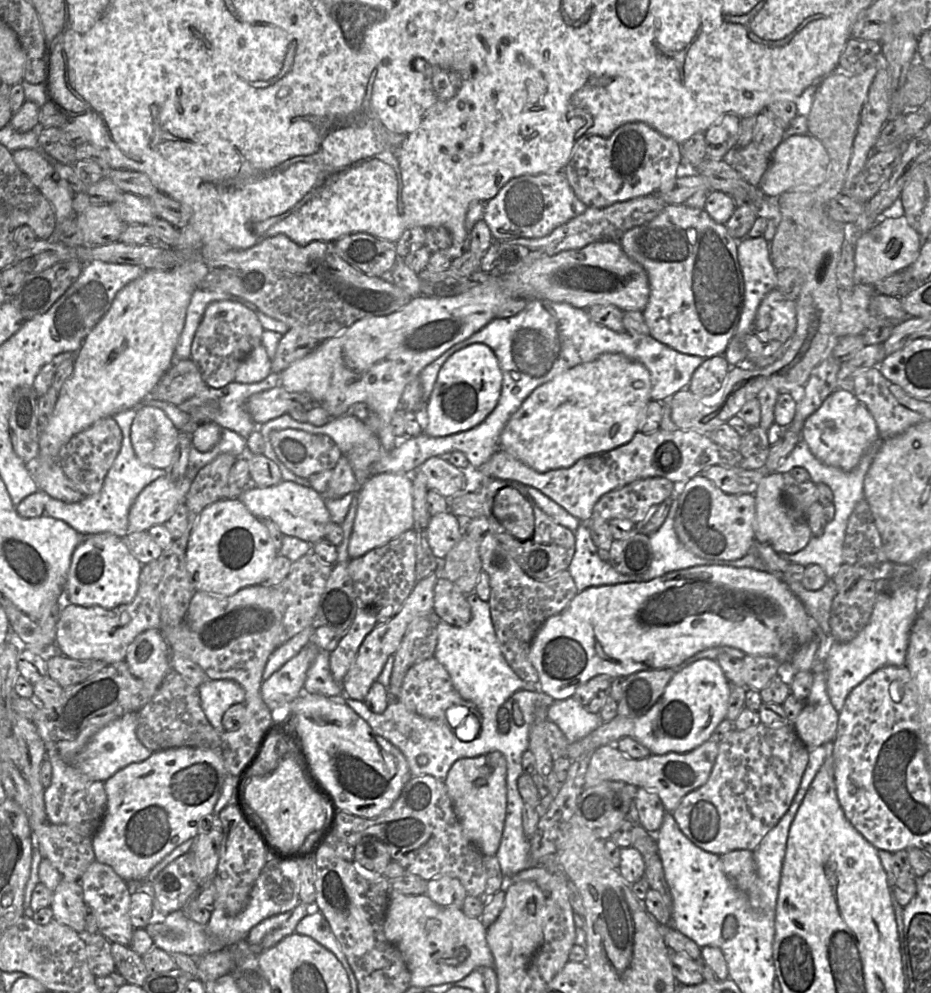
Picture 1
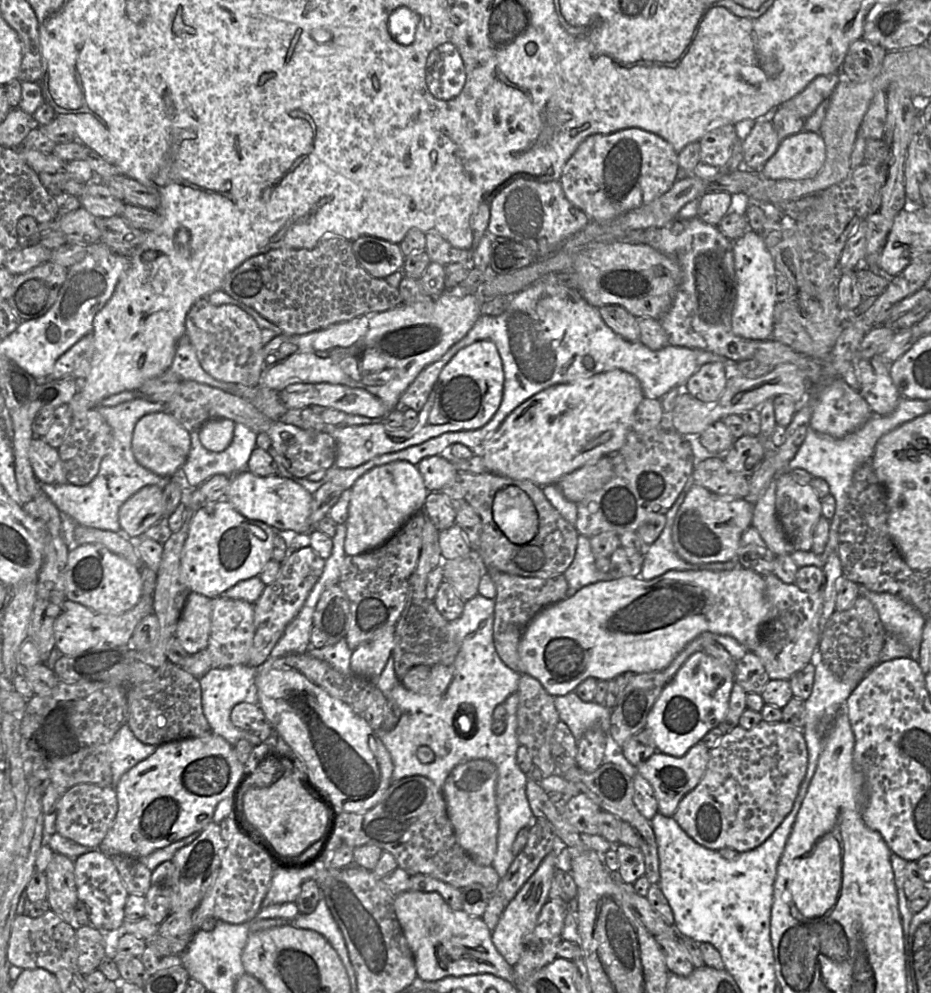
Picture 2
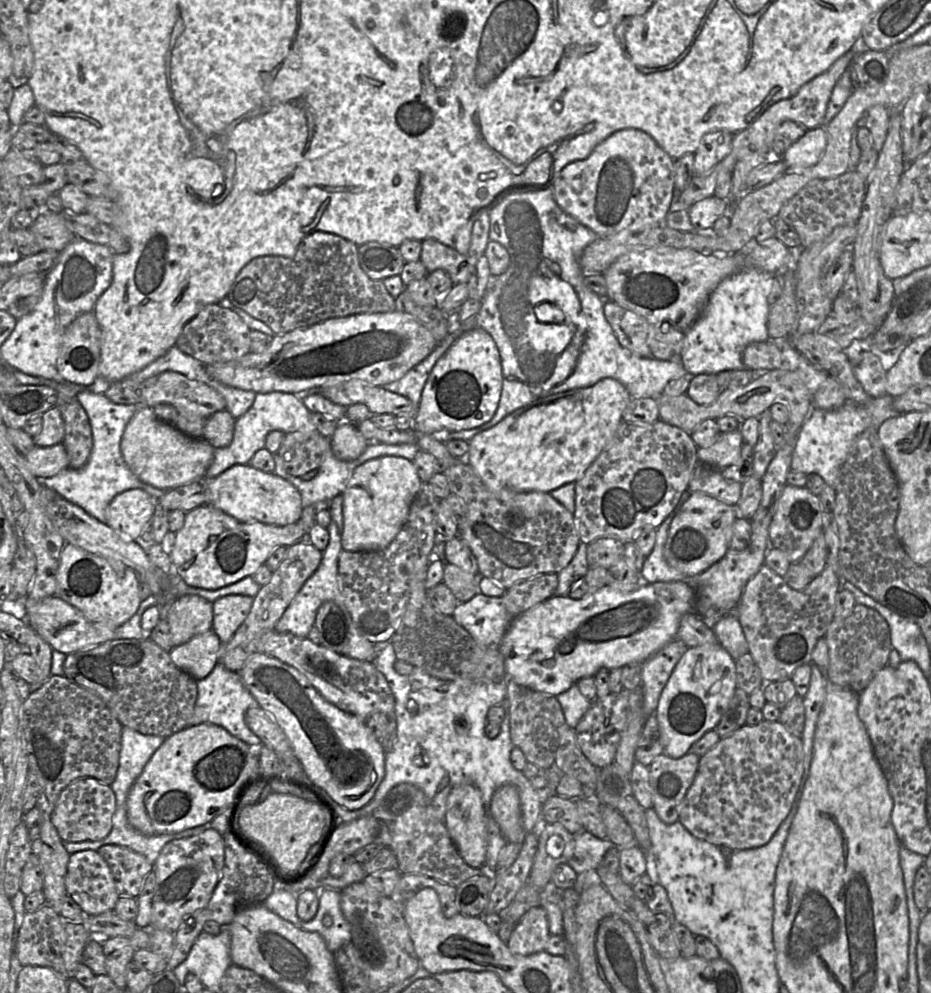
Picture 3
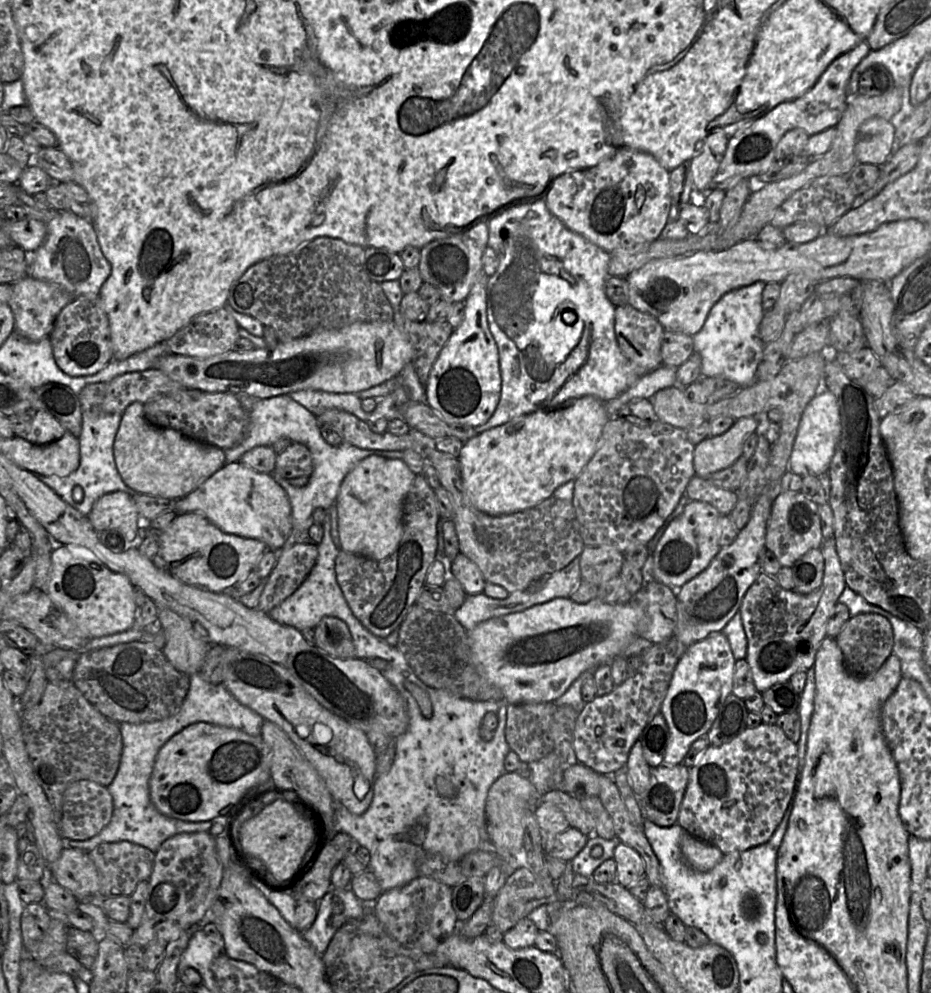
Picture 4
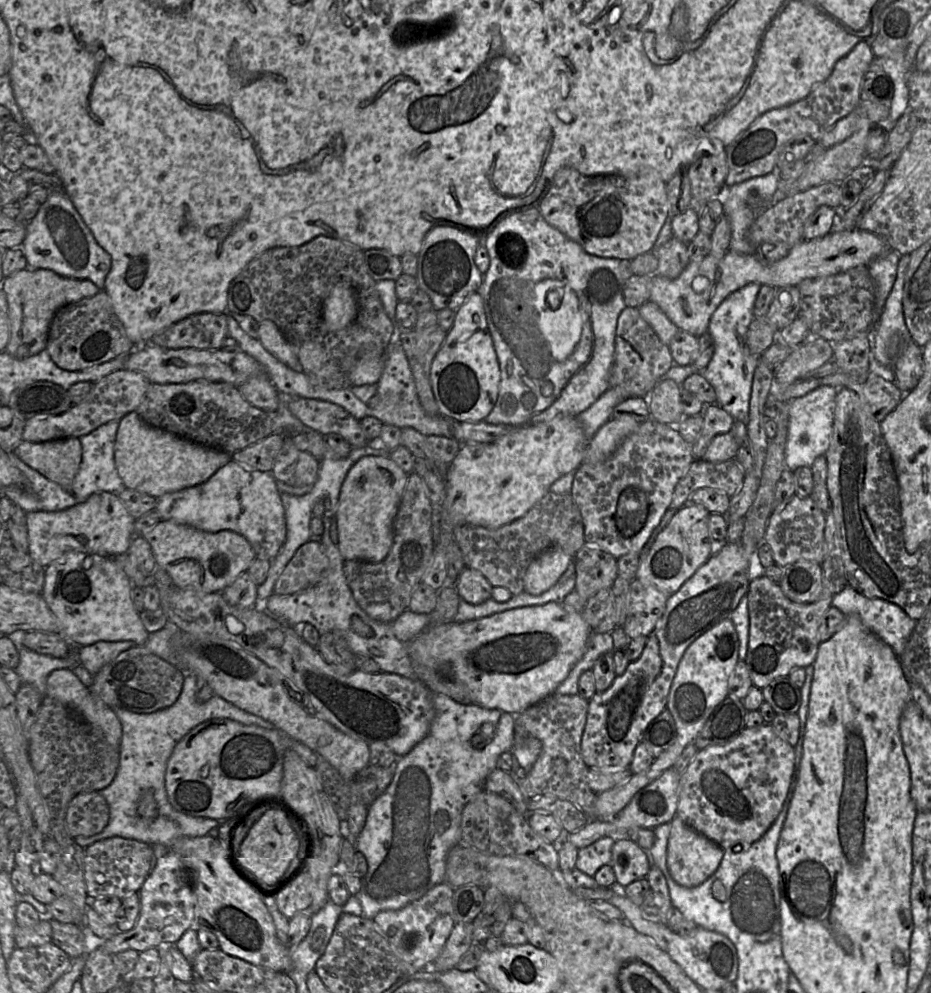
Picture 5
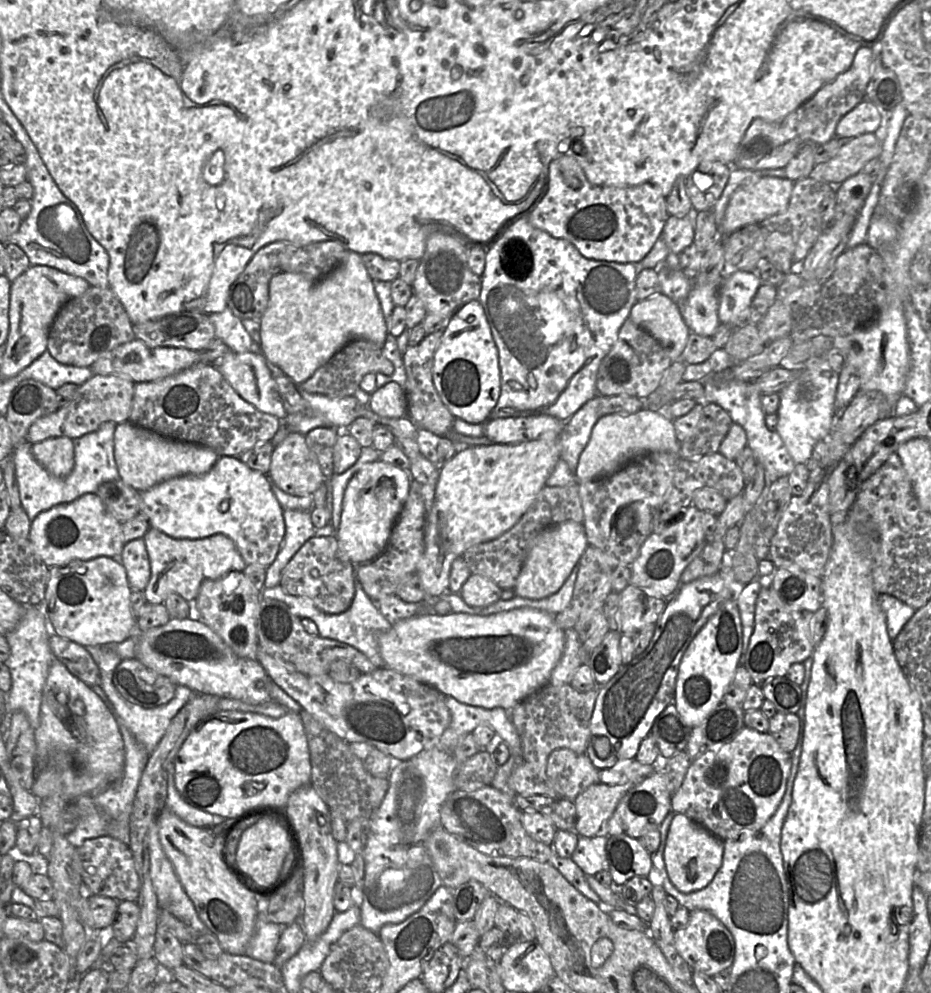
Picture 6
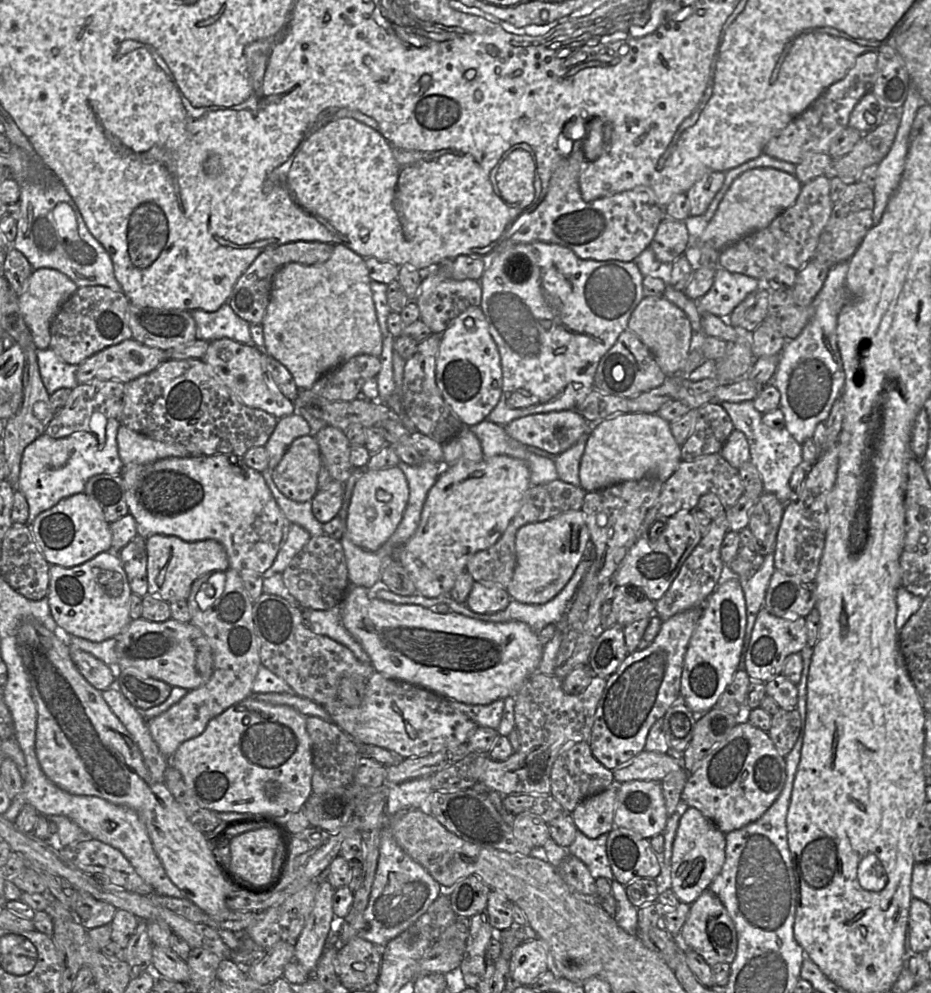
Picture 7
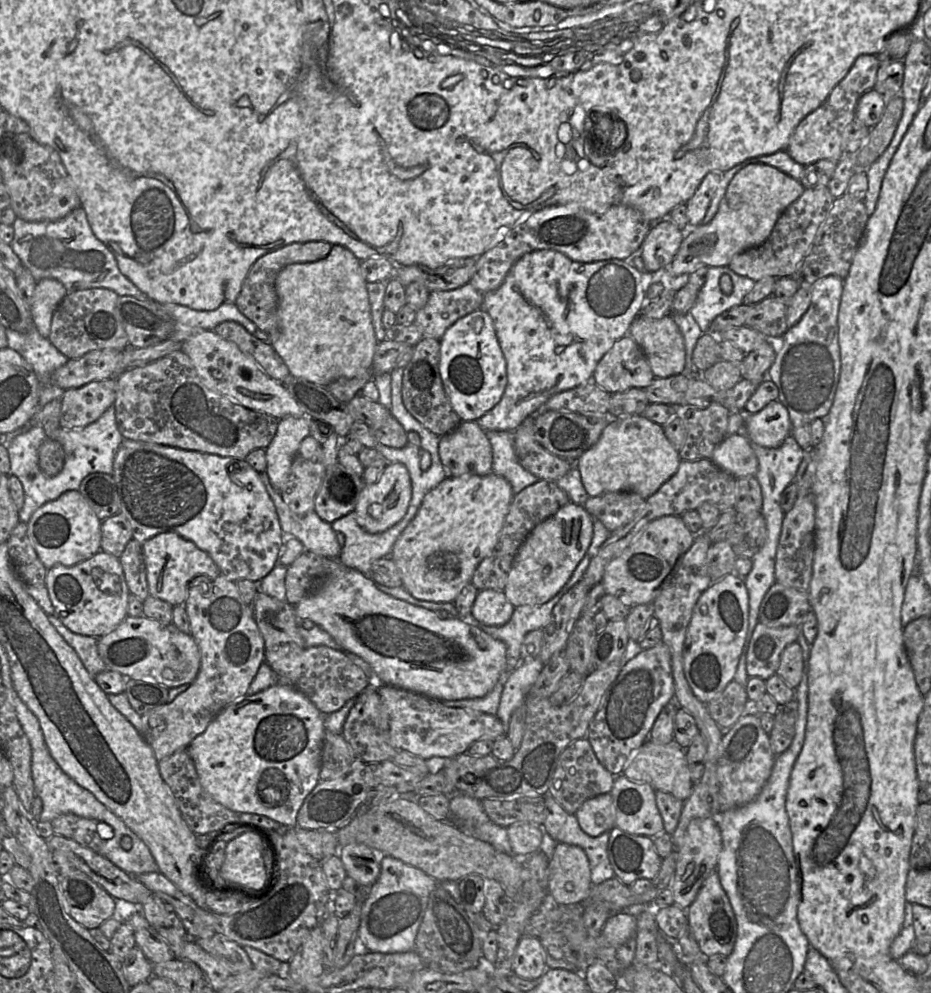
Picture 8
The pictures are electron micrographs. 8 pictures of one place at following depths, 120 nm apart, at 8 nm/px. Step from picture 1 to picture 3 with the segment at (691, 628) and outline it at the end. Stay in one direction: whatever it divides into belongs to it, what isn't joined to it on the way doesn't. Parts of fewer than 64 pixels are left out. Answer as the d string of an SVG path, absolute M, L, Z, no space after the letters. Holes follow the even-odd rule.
M685 581L641 583L633 591L623 592L609 585L575 600L553 595L524 611L510 622L498 649L504 658L507 676L517 684L557 696L580 679L594 677L600 670L622 668L630 663L643 663L677 637L681 618L694 613L696 595Z

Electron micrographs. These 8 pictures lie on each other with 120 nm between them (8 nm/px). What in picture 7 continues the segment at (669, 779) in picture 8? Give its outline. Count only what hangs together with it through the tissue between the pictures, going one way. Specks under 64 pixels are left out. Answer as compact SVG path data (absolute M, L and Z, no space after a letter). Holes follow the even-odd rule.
M643 750L628 763L613 770L615 784L630 781L658 781L681 767L681 754L662 754Z

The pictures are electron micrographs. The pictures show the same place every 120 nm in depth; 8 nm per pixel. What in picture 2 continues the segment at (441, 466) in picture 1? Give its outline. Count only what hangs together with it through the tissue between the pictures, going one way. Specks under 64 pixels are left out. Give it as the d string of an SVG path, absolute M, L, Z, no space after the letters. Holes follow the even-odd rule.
M448 453L426 457L417 468L428 492L440 492L447 484L455 483L458 475Z

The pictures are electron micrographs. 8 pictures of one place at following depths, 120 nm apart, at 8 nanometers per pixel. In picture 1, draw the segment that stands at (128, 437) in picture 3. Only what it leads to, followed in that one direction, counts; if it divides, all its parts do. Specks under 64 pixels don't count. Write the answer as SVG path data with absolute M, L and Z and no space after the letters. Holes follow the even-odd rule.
M154 406L137 410L130 430L131 444L139 461L169 470L175 457L179 430L164 411Z

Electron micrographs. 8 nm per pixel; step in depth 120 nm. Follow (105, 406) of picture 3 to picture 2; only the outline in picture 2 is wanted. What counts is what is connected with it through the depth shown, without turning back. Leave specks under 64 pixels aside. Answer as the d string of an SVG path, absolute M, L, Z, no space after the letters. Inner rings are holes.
M138 398L114 407L97 407L97 411L112 430L112 442L100 463L97 475L84 486L75 486L70 483L41 484L40 490L48 496L63 515L72 519L76 524L101 531L122 533L118 512L126 500L148 485L157 485L164 489L170 482L182 482L180 469L179 475L159 476L142 467L132 452L132 435L138 420L150 413L166 412L166 405L165 402L152 403Z

